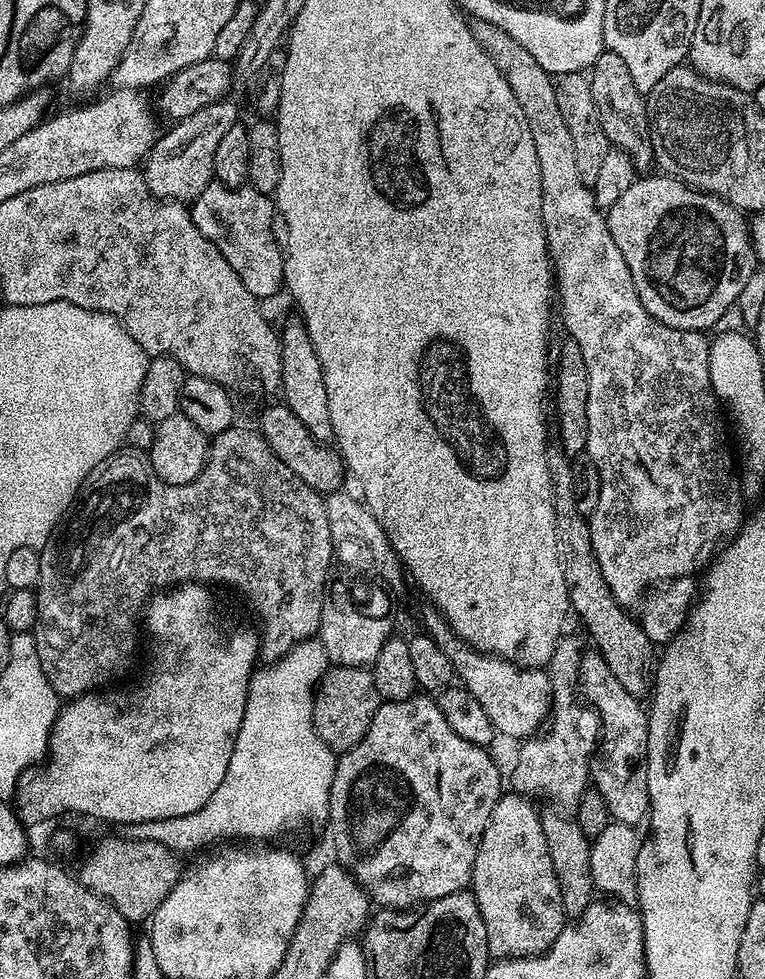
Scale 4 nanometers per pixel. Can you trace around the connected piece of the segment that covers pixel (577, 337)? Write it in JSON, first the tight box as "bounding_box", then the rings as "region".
{"bounding_box":[471,19,746,610],"region":[[[473,19],[471,25],[474,38],[480,43],[482,50],[486,50],[486,54],[492,59],[494,66],[498,66],[498,70],[504,75],[506,82],[510,82],[510,90],[514,90],[514,98],[518,98],[518,106],[522,106],[522,114],[526,114],[526,122],[530,122],[530,130],[534,134],[534,150],[538,150],[538,170],[542,170],[542,218],[546,230],[548,255],[552,257],[554,288],[558,293],[558,300],[560,296],[560,316],[564,319],[567,335],[574,342],[578,342],[578,350],[582,350],[582,358],[586,358],[586,378],[588,379],[588,397],[586,398],[586,418],[588,419],[586,442],[588,447],[586,454],[592,459],[600,475],[598,506],[594,510],[594,514],[587,517],[590,526],[590,542],[594,546],[598,570],[602,572],[606,586],[610,588],[618,603],[624,605],[625,609],[632,610],[636,603],[639,605],[645,599],[646,593],[649,591],[647,588],[651,584],[661,583],[660,585],[663,585],[665,582],[691,577],[696,563],[700,560],[700,555],[711,544],[718,543],[717,545],[719,545],[735,536],[746,519],[746,512],[740,509],[742,480],[734,471],[734,452],[730,447],[730,436],[726,431],[726,424],[722,419],[716,395],[710,386],[710,362],[708,361],[710,340],[704,332],[678,330],[666,326],[655,320],[646,310],[646,306],[642,306],[642,302],[638,298],[638,290],[634,290],[634,278],[630,278],[630,266],[626,266],[626,258],[622,258],[622,250],[618,250],[614,238],[610,238],[605,213],[596,204],[593,189],[586,182],[582,182],[582,178],[578,175],[578,165],[574,159],[574,141],[571,140],[570,130],[566,130],[566,121],[558,110],[556,80],[552,73],[542,70],[542,66],[538,66],[538,62],[534,62],[530,50],[518,46],[518,42],[514,42],[514,38],[510,38],[510,34],[506,34],[506,30],[498,30],[498,26],[485,20]]]}

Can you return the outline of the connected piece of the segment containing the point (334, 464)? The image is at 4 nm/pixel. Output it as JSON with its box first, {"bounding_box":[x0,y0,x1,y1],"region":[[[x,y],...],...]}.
{"bounding_box":[258,402,346,494],"region":[[[277,402],[270,405],[260,416],[258,431],[270,450],[274,450],[274,454],[278,454],[278,458],[282,458],[282,462],[286,462],[286,466],[290,466],[290,470],[294,470],[294,474],[298,474],[298,478],[302,478],[302,482],[306,482],[306,486],[316,492],[327,494],[337,491],[343,485],[340,483],[344,476],[346,480],[346,465],[339,451],[327,443],[315,440],[287,404]]]}

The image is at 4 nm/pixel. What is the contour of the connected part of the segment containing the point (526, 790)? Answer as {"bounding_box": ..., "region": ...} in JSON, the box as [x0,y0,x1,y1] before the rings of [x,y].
{"bounding_box":[511,634,602,810],"region":[[[568,634],[557,642],[546,666],[552,687],[552,710],[546,731],[527,737],[517,747],[521,748],[516,752],[516,765],[512,768],[511,787],[515,791],[529,798],[545,796],[556,803],[553,805],[564,810],[575,809],[589,787],[592,757],[597,751],[598,737],[602,732],[600,718],[595,711],[583,703],[576,704],[581,655],[582,647],[578,637]]]}

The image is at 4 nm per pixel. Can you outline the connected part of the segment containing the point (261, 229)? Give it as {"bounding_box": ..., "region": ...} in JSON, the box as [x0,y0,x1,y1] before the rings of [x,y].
{"bounding_box":[190,182,284,298],"region":[[[213,182],[206,186],[206,190],[202,190],[202,194],[198,194],[196,200],[191,201],[190,211],[194,226],[202,230],[202,234],[210,243],[218,246],[222,258],[230,262],[234,274],[242,278],[242,286],[246,286],[250,294],[254,294],[257,298],[265,298],[264,296],[272,296],[284,288],[284,252],[281,241],[280,244],[276,241],[278,213],[273,197],[269,193],[259,192],[257,188],[251,186],[227,188],[224,184]]]}

